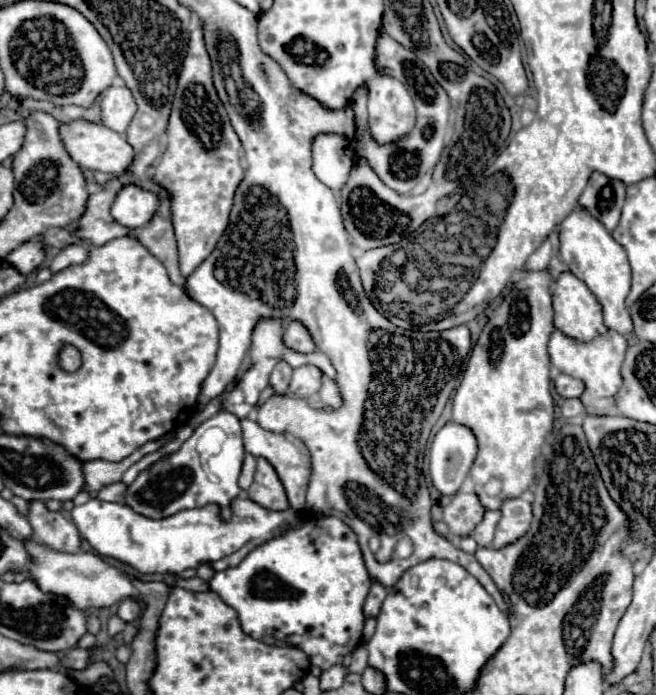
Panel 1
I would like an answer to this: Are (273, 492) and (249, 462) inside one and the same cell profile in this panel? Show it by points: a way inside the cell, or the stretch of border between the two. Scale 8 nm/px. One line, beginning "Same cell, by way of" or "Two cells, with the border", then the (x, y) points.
Two cells, with the border (244, 493), (249, 489), (249, 486), (251, 486), (251, 484), (253, 483), (257, 467), (256, 457)

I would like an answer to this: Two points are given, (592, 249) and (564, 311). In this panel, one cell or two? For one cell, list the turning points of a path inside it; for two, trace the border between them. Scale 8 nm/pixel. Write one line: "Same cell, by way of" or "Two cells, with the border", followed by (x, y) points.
Two cells, with the border (568, 271), (571, 271), (589, 288), (591, 294), (595, 296), (597, 302), (602, 306), (603, 322), (608, 329)

